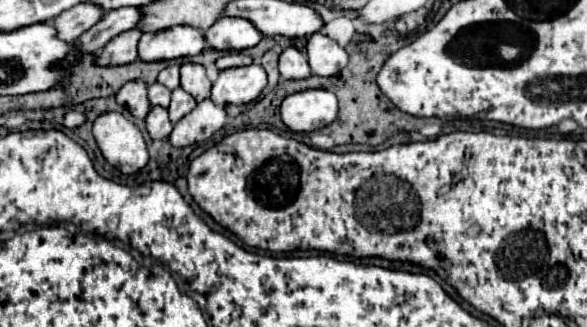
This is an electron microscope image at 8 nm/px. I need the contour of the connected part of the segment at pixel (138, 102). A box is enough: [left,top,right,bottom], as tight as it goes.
[116,80,150,118]

